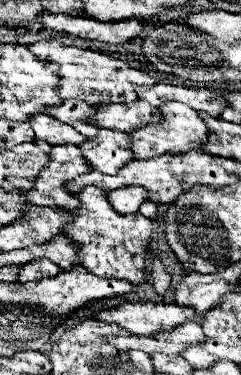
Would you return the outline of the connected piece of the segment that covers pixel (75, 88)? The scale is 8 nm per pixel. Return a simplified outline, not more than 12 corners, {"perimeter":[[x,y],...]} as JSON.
{"perimeter":[[28,47],[60,67],[58,95],[90,105],[130,103],[158,81],[112,55]]}

